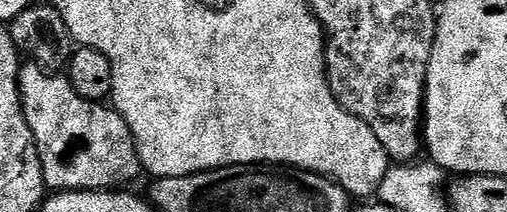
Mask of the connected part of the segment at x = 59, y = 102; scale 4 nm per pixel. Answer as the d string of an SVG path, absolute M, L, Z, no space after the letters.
M27 62L18 72L22 115L32 129L42 162L42 176L51 192L108 191L130 185L140 175L138 150L132 133L113 106L93 103L72 89L69 78Z

